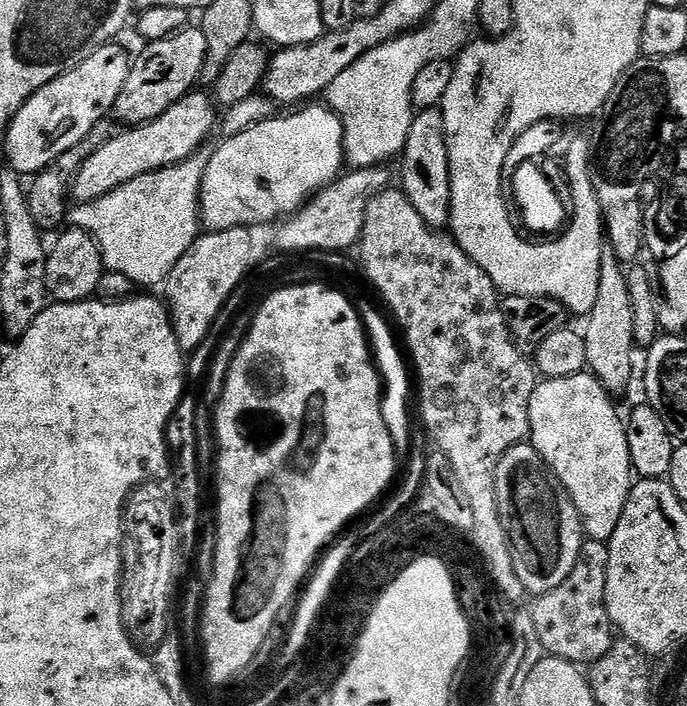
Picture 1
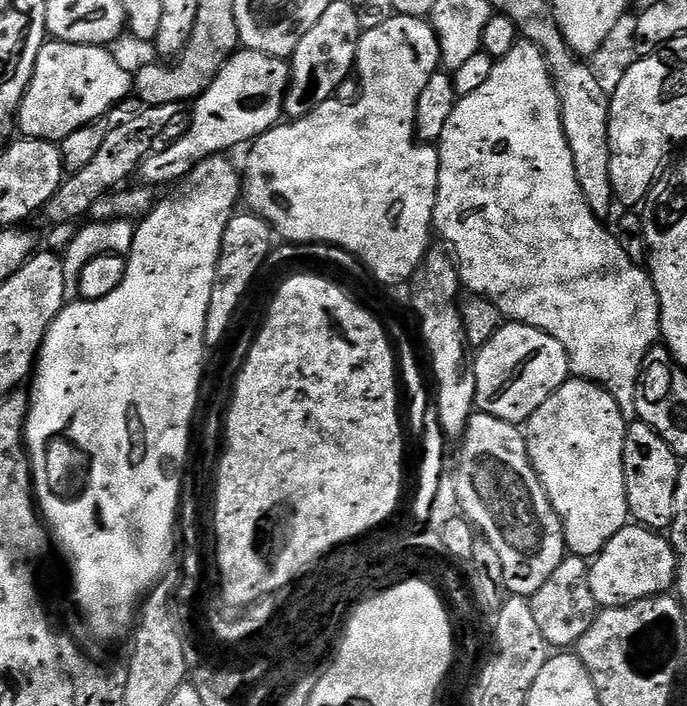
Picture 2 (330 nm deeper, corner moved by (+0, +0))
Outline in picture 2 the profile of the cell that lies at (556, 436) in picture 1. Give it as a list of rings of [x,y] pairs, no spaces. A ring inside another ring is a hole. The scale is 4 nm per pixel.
[[[569,378],[528,420],[528,457],[564,527],[564,547],[571,555],[595,558],[629,523],[628,495],[624,477],[624,439],[628,433],[620,404],[606,389],[589,380]]]

